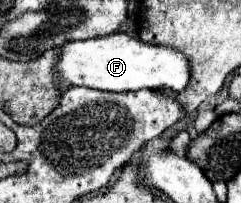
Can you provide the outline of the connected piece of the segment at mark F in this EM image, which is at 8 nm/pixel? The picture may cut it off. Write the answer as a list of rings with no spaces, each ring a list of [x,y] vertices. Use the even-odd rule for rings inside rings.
[[[112,33],[98,39],[62,45],[56,71],[70,85],[92,87],[100,91],[140,91],[160,87],[182,91],[190,81],[190,63],[180,51],[148,45],[136,37],[130,37],[128,33]]]

